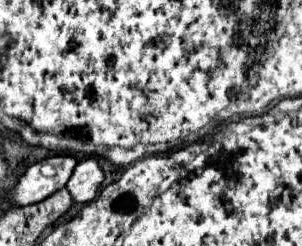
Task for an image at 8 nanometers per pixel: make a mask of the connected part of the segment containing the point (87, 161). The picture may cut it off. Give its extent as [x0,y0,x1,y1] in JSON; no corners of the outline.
[67,158,105,202]

